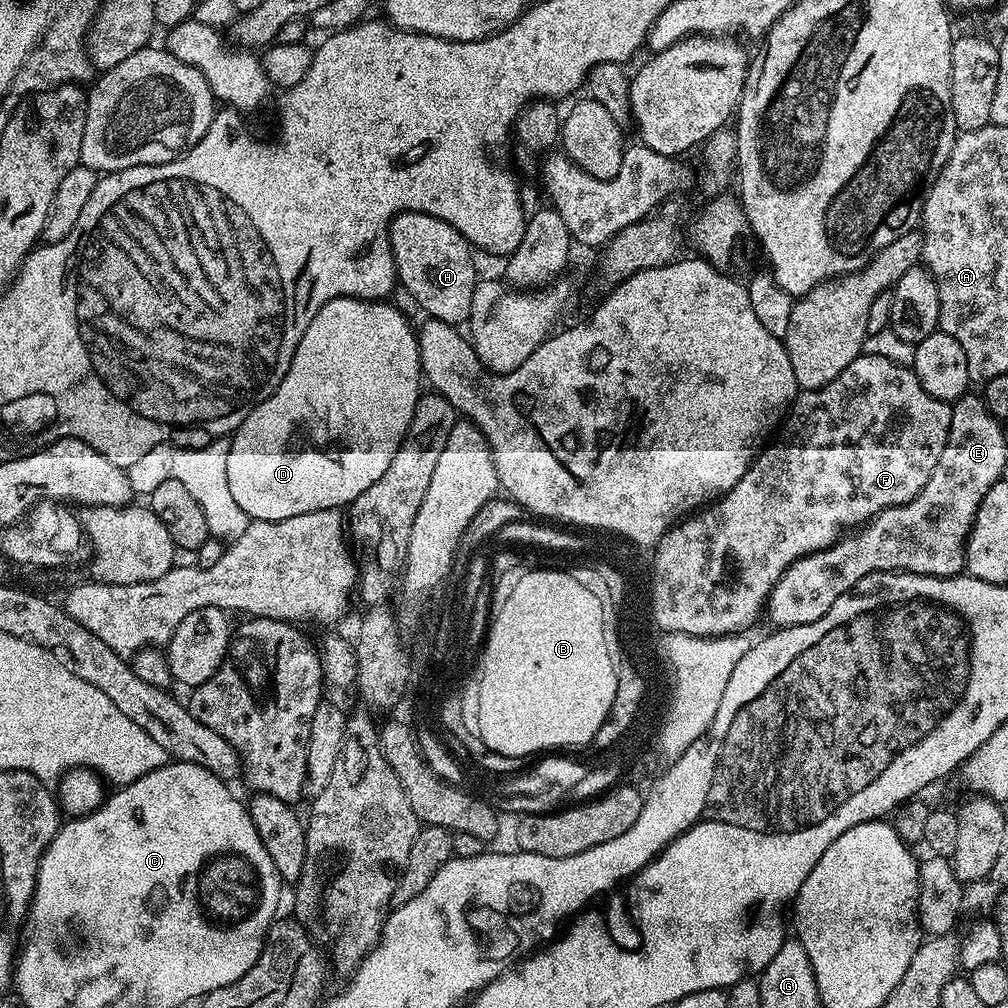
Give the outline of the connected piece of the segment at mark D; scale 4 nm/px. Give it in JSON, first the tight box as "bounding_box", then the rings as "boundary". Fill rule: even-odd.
{"bounding_box":[226,296,422,520],"boundary":[[[343,296],[337,300],[326,302],[318,314],[306,326],[298,346],[294,350],[294,358],[290,362],[288,372],[282,378],[280,385],[249,414],[236,429],[228,445],[226,458],[226,479],[234,500],[252,520],[281,520],[294,518],[298,514],[310,514],[314,510],[330,510],[331,508],[347,509],[386,470],[390,467],[390,458],[404,441],[406,430],[410,426],[410,418],[414,418],[414,410],[419,402],[422,389],[422,373],[420,370],[420,341],[414,328],[408,325],[409,317],[401,312],[392,302],[377,302],[374,300],[355,300],[352,296]]]}

